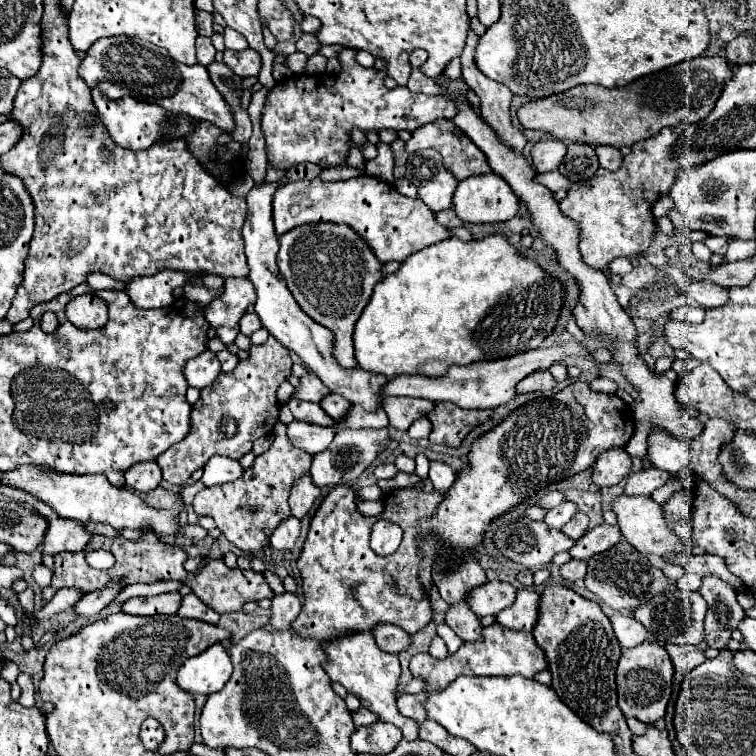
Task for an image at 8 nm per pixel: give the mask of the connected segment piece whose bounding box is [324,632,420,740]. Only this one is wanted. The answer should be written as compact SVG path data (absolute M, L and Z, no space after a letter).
M372 632L352 634L350 638L334 640L332 644L324 644L324 650L328 652L326 670L328 670L328 676L332 682L342 684L350 694L358 696L362 706L366 710L374 712L382 722L390 722L390 724L398 726L404 734L404 740L418 740L420 724L416 720L402 716L396 708L396 690L398 690L398 680L400 680L398 656L382 652L376 646Z

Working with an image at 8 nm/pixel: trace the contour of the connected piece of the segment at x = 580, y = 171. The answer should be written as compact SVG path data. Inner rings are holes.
M570 144L568 146L568 152L564 156L564 164L560 164L560 172L576 182L576 180L582 180L582 178L592 178L598 170L598 160L596 160L596 152L590 144Z

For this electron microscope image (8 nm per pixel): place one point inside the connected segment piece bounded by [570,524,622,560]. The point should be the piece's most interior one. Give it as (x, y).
(599, 539)

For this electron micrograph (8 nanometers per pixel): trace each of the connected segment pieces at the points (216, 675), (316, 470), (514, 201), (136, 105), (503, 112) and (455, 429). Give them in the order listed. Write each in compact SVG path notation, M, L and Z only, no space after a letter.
M210 646L198 656L184 660L176 674L176 684L190 694L214 694L224 688L232 674L232 662L226 648Z
M370 428L340 430L334 438L334 444L328 450L314 456L314 462L312 462L312 468L310 468L312 482L318 488L326 488L326 486L334 488L336 484L344 484L348 478L356 480L374 462L378 452L382 452L386 448L388 442L390 442L390 438L388 438L386 428L384 430L370 430Z
M496 174L470 176L458 184L454 192L454 212L472 224L506 222L518 212L518 198Z
M92 88L92 100L98 106L98 112L102 114L102 120L112 136L112 140L116 144L120 144L122 148L130 148L130 150L144 150L148 146L152 146L156 140L160 138L168 138L166 132L160 132L160 124L166 122L176 122L176 116L166 114L162 108L156 108L156 104L148 104L148 102L140 102L136 98L122 98L122 100L108 100L98 88Z
M468 28L466 46L464 46L464 52L462 52L462 56L460 56L460 60L462 60L462 76L464 76L464 80L468 82L468 86L470 86L470 88L478 94L478 98L480 98L482 118L486 120L486 124L490 124L490 128L494 128L494 130L498 132L500 140L502 140L506 146L510 146L510 148L514 148L514 150L520 152L520 150L524 148L524 144L526 144L526 136L524 136L518 128L514 128L514 126L510 124L510 100L512 100L512 92L510 92L508 86L504 86L504 84L500 84L500 82L496 82L496 80L490 80L488 76L484 76L484 74L480 72L480 68L478 68L478 64L476 64L476 60L474 60L478 42L480 42L480 36L478 36L472 28Z
M436 402L436 408L428 414L428 420L432 422L432 434L428 438L432 444L458 446L474 426L486 420L486 412L464 410L452 402Z

